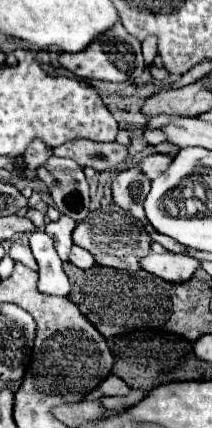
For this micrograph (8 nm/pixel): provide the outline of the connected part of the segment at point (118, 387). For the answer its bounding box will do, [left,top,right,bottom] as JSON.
[90,374,130,400]

